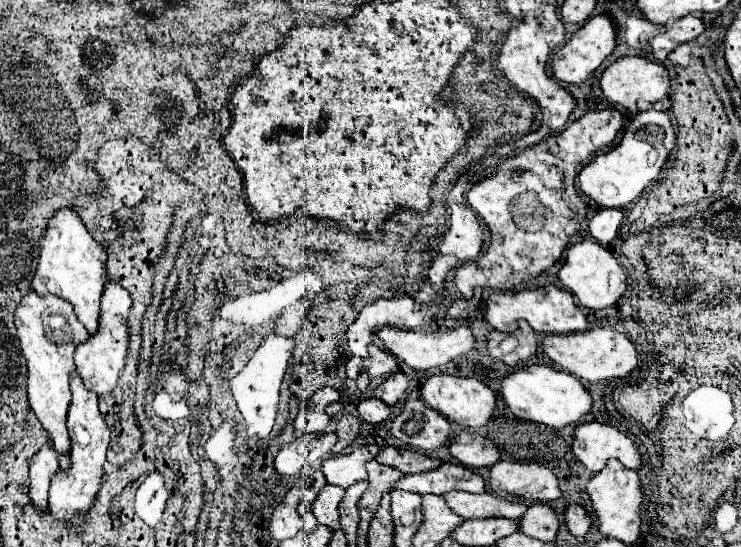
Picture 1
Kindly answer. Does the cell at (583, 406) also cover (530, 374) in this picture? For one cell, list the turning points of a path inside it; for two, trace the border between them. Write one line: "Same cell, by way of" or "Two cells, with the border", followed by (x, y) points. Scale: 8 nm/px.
Same cell, by way of (555, 396)

